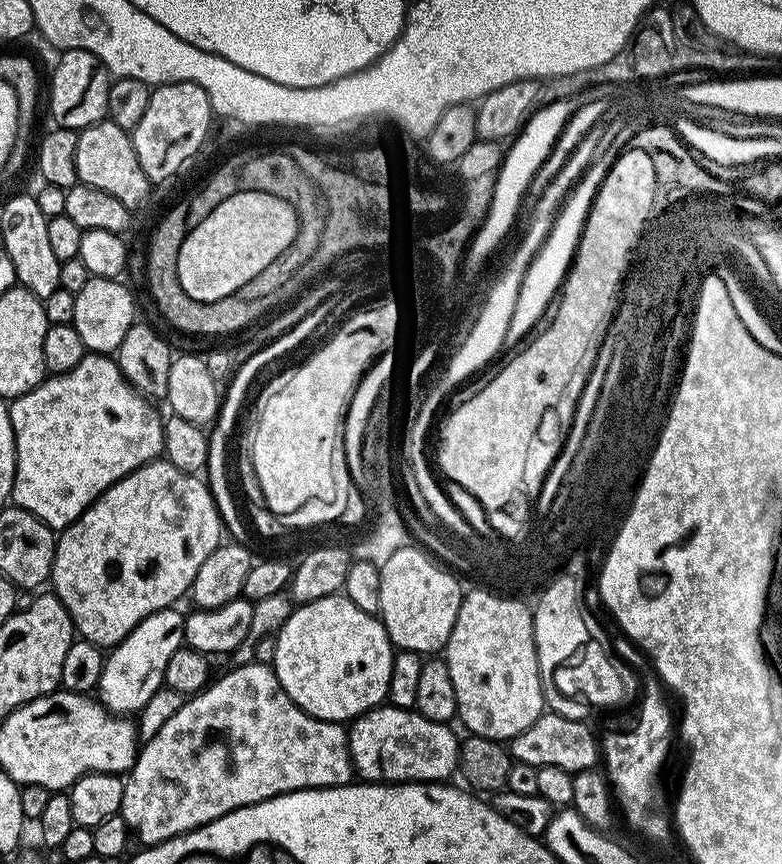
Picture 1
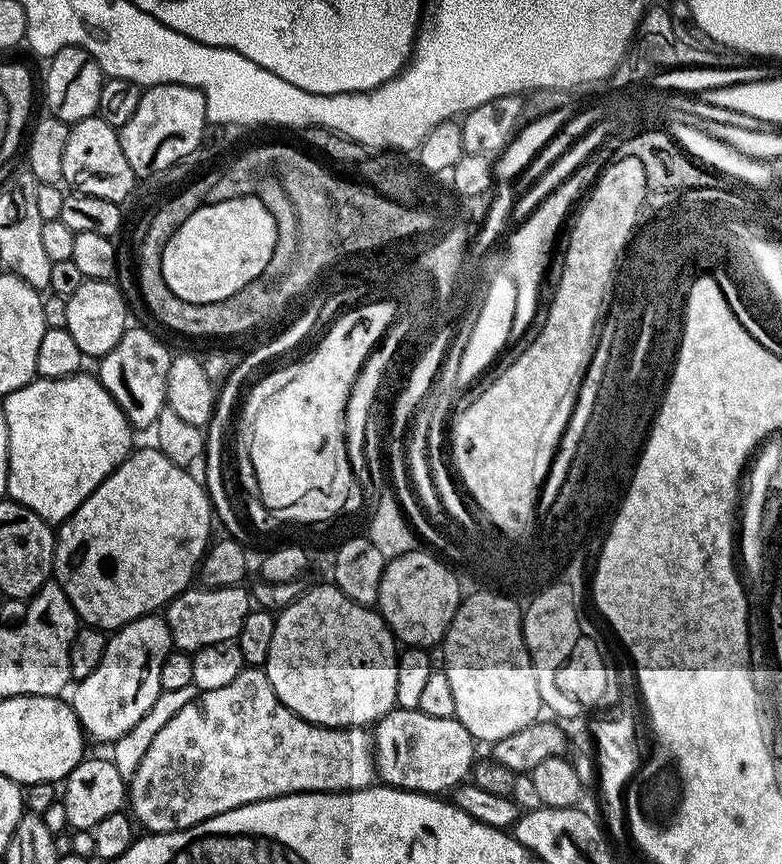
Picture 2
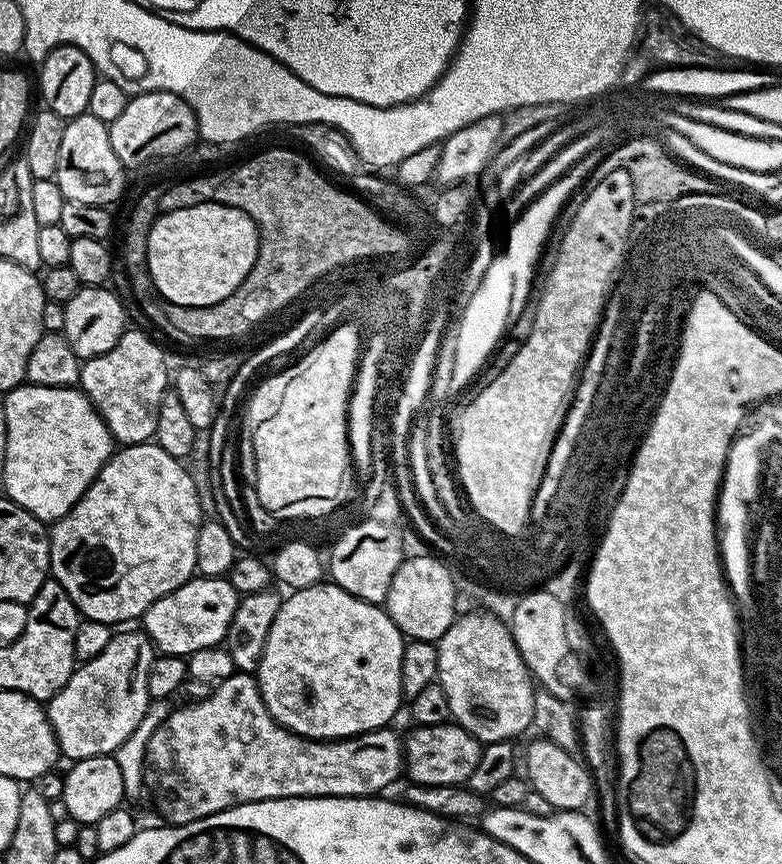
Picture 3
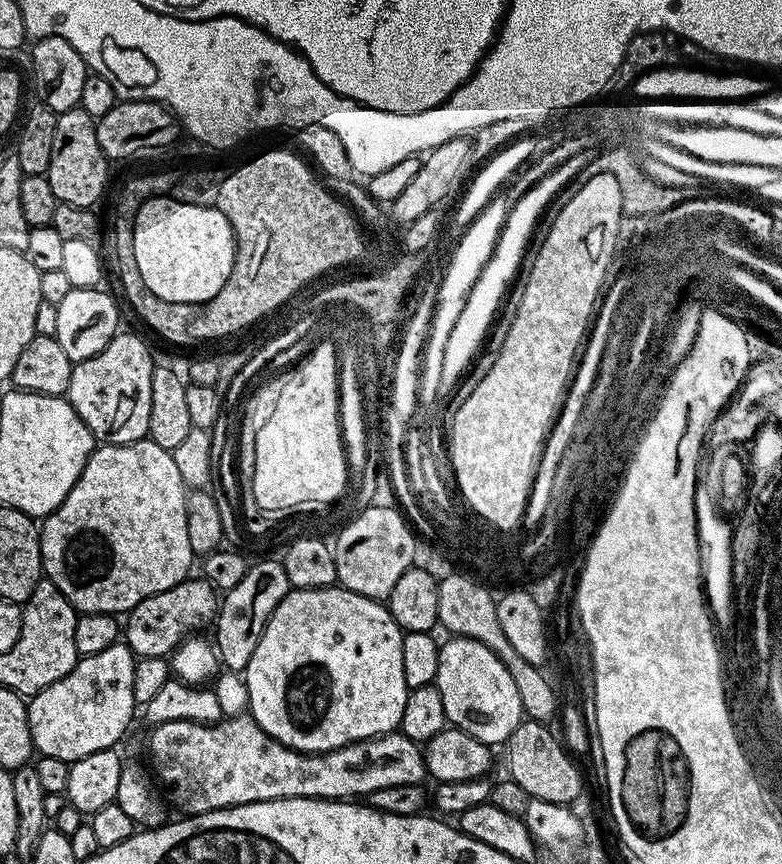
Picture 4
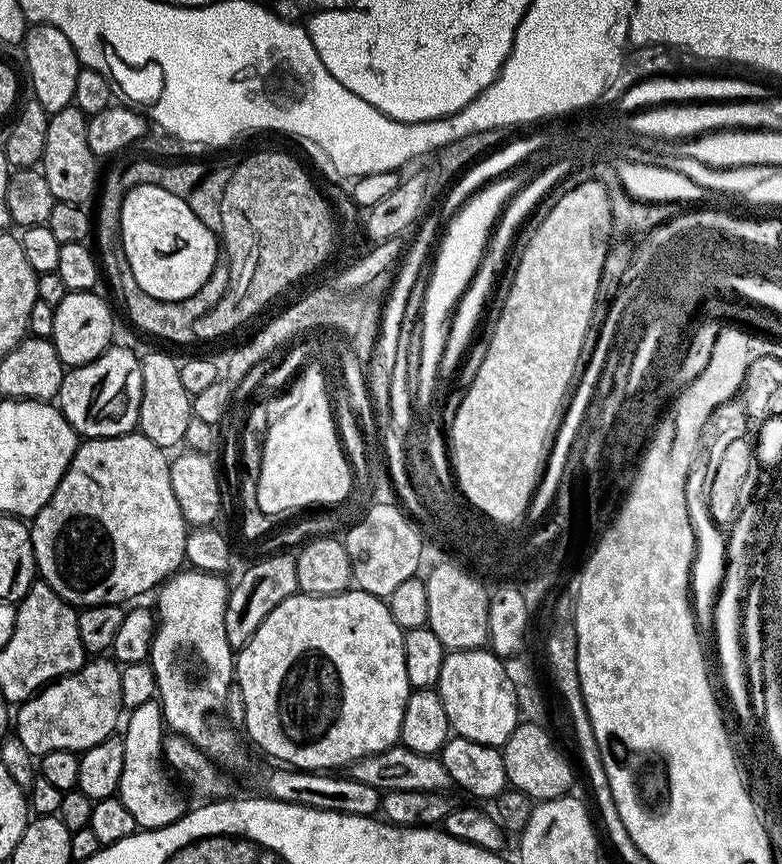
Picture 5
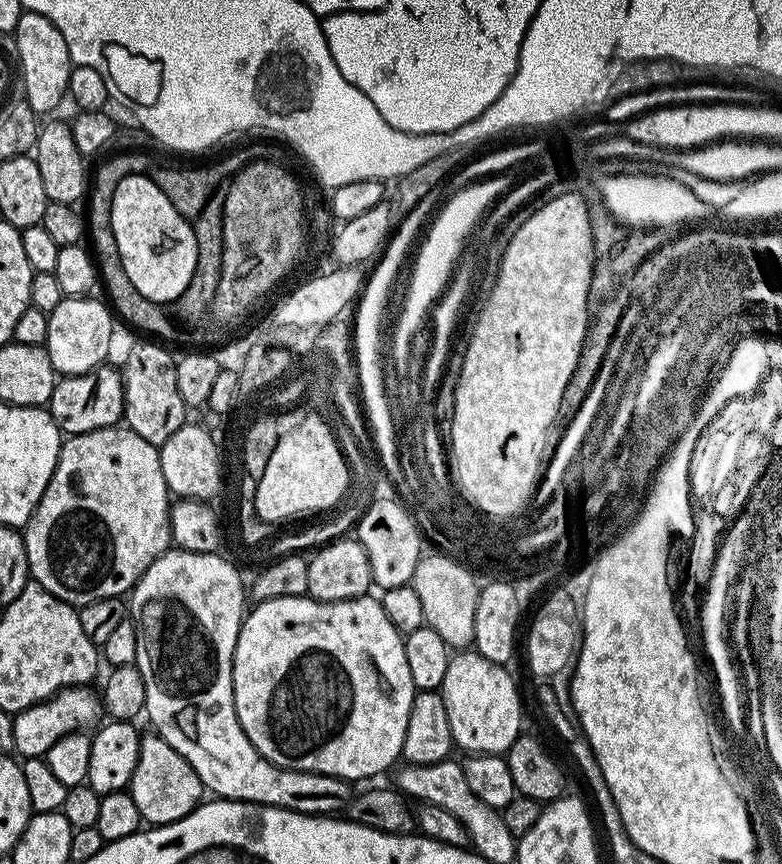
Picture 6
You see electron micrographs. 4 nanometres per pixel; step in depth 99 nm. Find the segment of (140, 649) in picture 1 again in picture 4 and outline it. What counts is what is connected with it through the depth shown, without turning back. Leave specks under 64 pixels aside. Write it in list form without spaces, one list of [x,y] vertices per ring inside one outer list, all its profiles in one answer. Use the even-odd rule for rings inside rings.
[[[117,642],[114,646],[106,646],[102,654],[79,657],[70,674],[58,678],[58,682],[46,686],[31,697],[27,705],[33,749],[40,756],[62,758],[71,762],[86,758],[86,754],[94,754],[98,750],[116,748],[124,731],[132,724],[132,715],[138,711],[134,698],[134,668],[137,659],[127,643]]]

